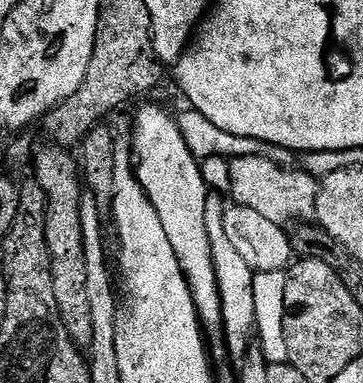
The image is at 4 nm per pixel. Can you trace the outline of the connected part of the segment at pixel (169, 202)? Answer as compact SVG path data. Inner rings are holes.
M159 106L141 107L135 114L133 158L137 163L135 175L153 208L157 208L157 216L161 216L161 225L165 228L165 236L169 236L173 256L177 256L177 264L181 264L181 272L191 289L199 324L209 343L210 357L215 360L228 357L223 328L223 297L219 291L219 273L215 267L217 247L209 244L207 227L209 187L199 167L200 159L191 151L189 144L185 144L185 136L179 130L176 115L171 115Z

